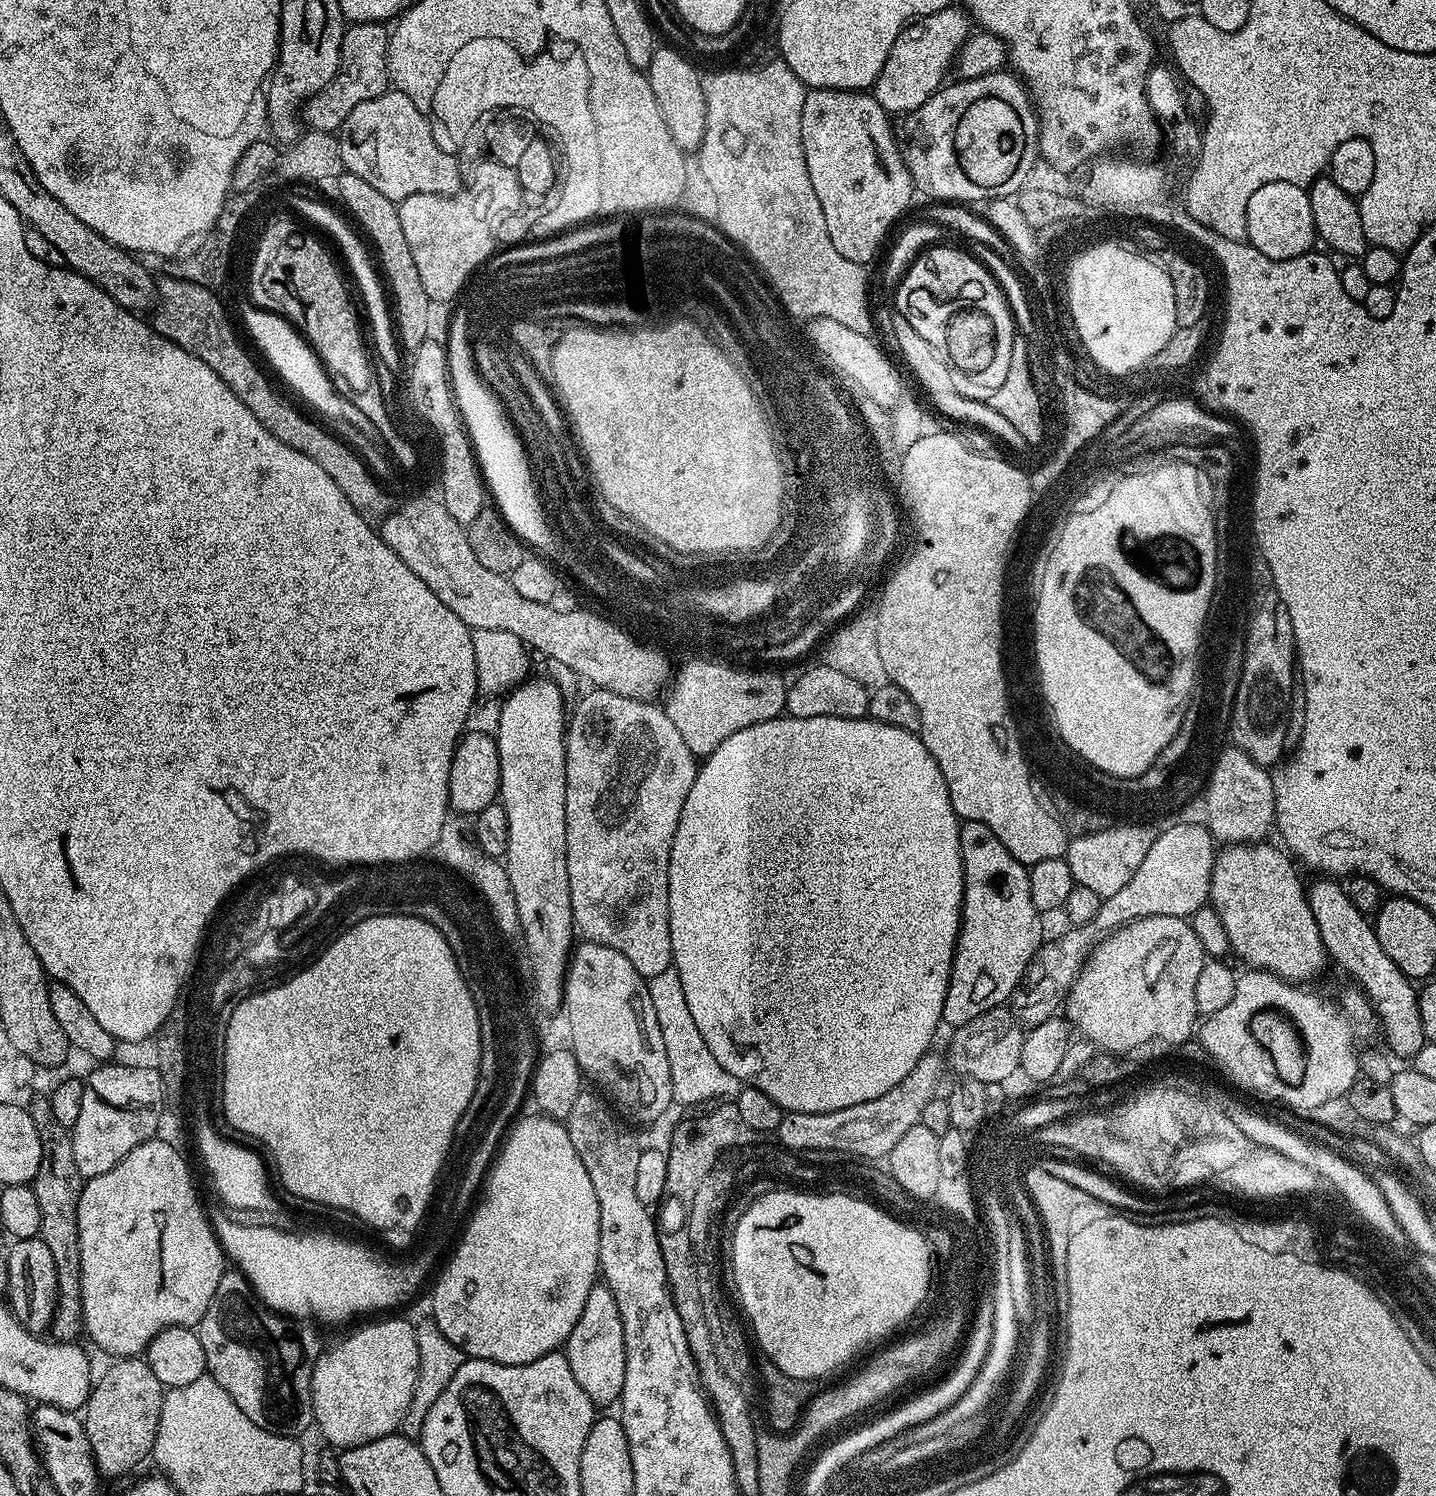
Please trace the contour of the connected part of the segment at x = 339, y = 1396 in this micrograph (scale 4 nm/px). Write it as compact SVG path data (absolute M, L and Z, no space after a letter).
M380 1320L357 1330L332 1349L321 1351L312 1371L312 1419L333 1449L343 1450L391 1436L399 1429L414 1394L418 1378L416 1329L404 1320Z

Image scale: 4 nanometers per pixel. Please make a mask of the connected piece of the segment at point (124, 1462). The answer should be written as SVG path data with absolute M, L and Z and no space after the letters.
M120 1358L109 1364L112 1365L101 1376L99 1373L82 1409L82 1423L96 1471L104 1478L124 1476L151 1457L166 1391L158 1378L154 1378L147 1359Z

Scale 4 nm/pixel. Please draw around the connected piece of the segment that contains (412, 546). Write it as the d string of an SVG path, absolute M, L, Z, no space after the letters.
M414 498L406 504L395 507L385 516L378 528L380 536L398 558L425 582L434 594L462 622L473 631L478 629L498 629L512 633L531 649L533 653L541 652L552 660L557 660L564 668L577 672L584 680L589 680L589 685L596 688L605 688L608 692L622 694L622 698L651 701L656 695L665 691L666 685L673 679L674 664L667 660L656 648L647 648L639 644L628 632L623 632L616 624L611 624L604 616L584 606L576 606L571 610L560 611L552 604L530 602L514 589L511 579L507 576L486 570L486 566L475 557L474 550L470 547L469 538L465 527L450 516L443 501L432 498Z

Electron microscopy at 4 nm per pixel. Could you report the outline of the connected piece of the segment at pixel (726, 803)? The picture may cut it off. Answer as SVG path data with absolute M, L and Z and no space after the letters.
M781 714L775 720L758 722L754 726L746 726L746 730L738 730L711 752L699 765L694 786L690 786L690 794L686 794L686 806L682 806L682 818L678 818L678 830L674 830L674 846L670 846L670 870L668 871L668 909L670 910L670 946L672 947L672 963L678 970L678 978L682 978L682 990L686 993L686 1006L694 1022L698 1025L706 1046L710 1046L710 1054L718 1058L725 1070L730 1070L741 1085L762 1090L769 1098L774 1098L784 1112L833 1112L846 1110L846 1106L858 1106L858 1102L870 1102L870 1098L882 1098L886 1090L894 1090L914 1066L933 1047L932 1039L936 1036L936 1027L941 1027L944 1019L944 1003L946 990L952 973L952 956L956 952L956 939L960 933L960 909L964 907L964 867L960 853L960 825L954 806L950 802L950 790L946 790L946 778L942 778L942 770L938 762L926 750L923 740L915 732L907 732L898 726L883 724L871 718L860 719L850 717L808 717L800 718Z

